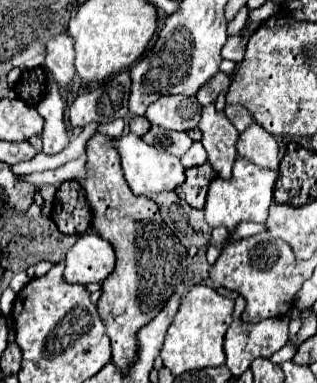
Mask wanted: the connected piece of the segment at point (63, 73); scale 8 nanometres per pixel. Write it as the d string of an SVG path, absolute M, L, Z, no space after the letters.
M68 33L54 35L46 43L46 67L54 79L66 87L76 75L74 69L74 39Z

